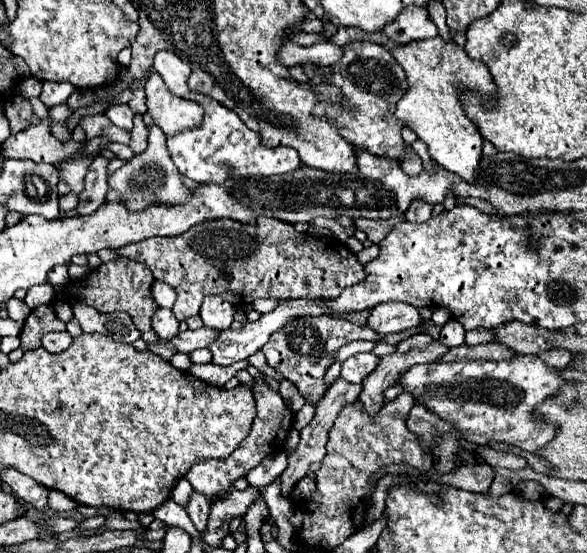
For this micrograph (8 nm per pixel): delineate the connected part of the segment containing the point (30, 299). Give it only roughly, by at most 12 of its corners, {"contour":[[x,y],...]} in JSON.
{"contour":[[50,285],[28,289],[26,305],[36,309],[54,303],[54,289]]}

